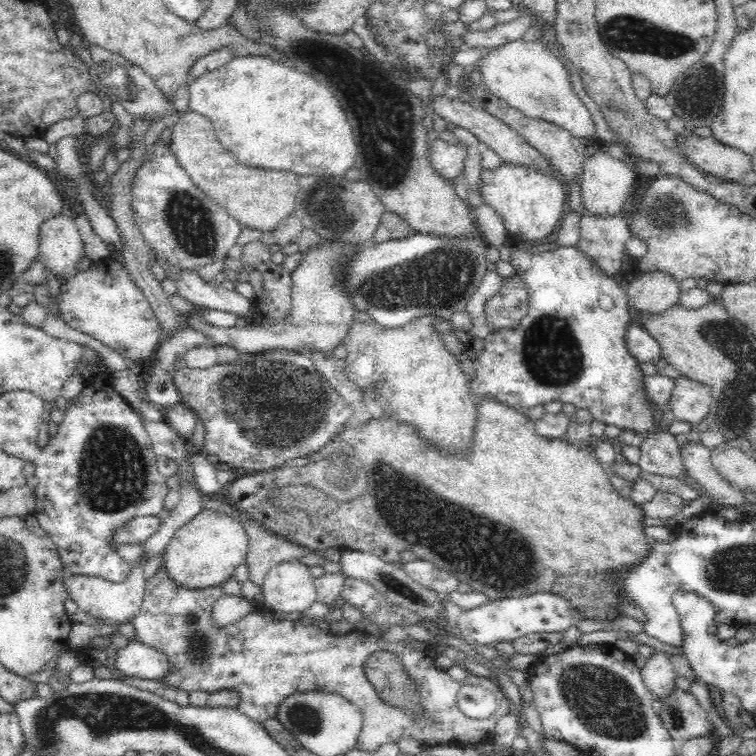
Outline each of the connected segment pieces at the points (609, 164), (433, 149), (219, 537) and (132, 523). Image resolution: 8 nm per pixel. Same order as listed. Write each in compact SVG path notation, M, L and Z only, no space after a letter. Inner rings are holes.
M604 143L596 148L592 156L587 156L582 161L581 172L581 197L584 204L583 212L587 214L616 214L625 206L624 202L630 198L632 184L637 176L637 171L629 160L613 158Z
M440 138L430 143L430 161L432 168L444 178L452 181L458 174L462 174L464 159L466 158L466 146L460 144L448 144Z
M204 509L184 524L169 540L164 552L164 569L184 588L210 588L233 577L249 552L248 530L238 517Z
M136 516L118 528L112 537L113 548L118 553L118 548L123 545L144 545L150 536L153 536L162 524L157 516Z

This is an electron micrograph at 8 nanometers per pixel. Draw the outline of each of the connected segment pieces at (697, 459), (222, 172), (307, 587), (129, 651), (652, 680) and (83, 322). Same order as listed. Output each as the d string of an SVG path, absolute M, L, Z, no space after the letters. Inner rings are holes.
M687 440L679 447L687 476L692 477L698 485L710 493L712 501L716 501L716 506L732 506L744 510L744 514L747 513L748 504L744 502L742 491L738 491L736 486L730 485L721 476L711 461L711 450L708 447L701 441L691 440Z
M194 111L182 112L173 125L169 146L192 182L200 190L208 192L207 196L225 208L241 226L270 232L293 214L299 192L299 175L290 171L244 166L218 141L213 122L205 116Z
M298 561L274 566L261 584L263 603L289 617L297 616L317 601L315 578Z
M130 639L125 646L116 649L112 668L125 676L160 681L168 672L168 659L164 653Z
M656 651L646 658L646 664L640 668L641 677L653 696L664 698L668 692L672 692L675 686L675 678L678 675L674 670L669 655Z
M110 256L87 262L82 272L61 284L56 304L65 324L100 340L125 360L149 363L164 338L147 296L136 286L123 262Z

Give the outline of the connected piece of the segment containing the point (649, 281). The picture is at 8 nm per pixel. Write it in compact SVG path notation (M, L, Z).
M661 270L640 273L625 286L628 304L635 310L662 312L676 304L681 294L681 284L674 277Z

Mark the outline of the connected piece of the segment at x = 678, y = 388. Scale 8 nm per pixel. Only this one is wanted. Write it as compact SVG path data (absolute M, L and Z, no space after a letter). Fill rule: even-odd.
M680 376L674 379L674 388L669 400L669 414L672 419L700 424L709 414L711 390L706 384Z

